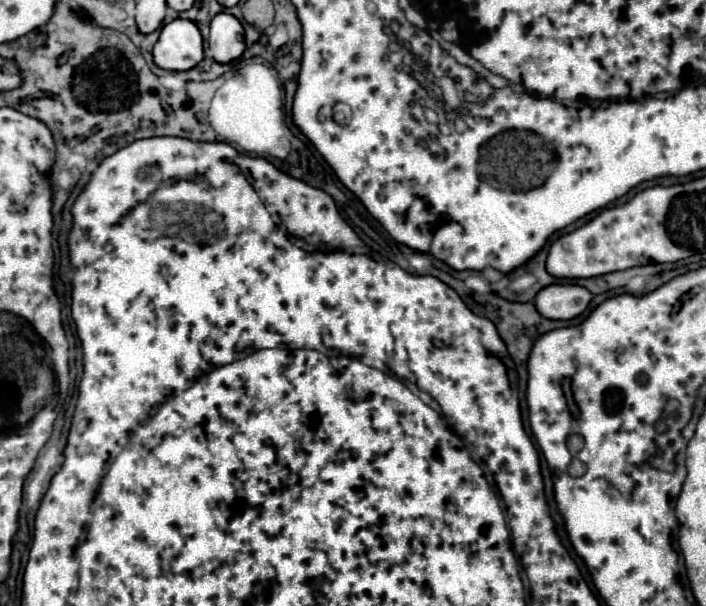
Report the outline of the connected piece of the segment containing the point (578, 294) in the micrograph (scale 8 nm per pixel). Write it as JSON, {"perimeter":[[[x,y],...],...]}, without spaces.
{"perimeter":[[[550,284],[536,298],[536,310],[550,320],[570,320],[582,314],[590,304],[590,292],[578,284]]]}

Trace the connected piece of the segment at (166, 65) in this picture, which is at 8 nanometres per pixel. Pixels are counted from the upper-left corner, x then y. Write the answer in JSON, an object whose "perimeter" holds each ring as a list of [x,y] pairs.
{"perimeter":[[[176,18],[170,24],[166,24],[160,32],[160,38],[154,46],[154,62],[164,70],[190,70],[198,62],[202,62],[202,34],[198,26],[190,20]]]}

